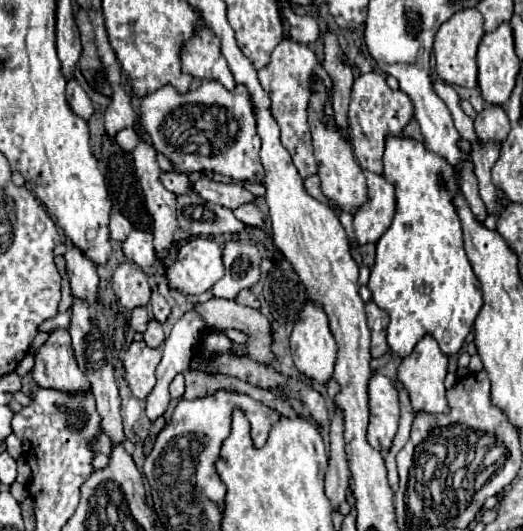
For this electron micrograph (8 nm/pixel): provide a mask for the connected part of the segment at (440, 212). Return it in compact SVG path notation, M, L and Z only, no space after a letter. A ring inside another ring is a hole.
M406 135L386 137L386 149L382 161L384 161L384 177L394 185L396 191L396 215L390 229L376 243L376 263L370 271L368 287L372 291L374 303L390 315L388 345L394 353L406 357L410 355L418 339L430 333L446 355L458 353L482 307L480 283L464 253L460 217L452 203L460 189L458 173L444 157L428 151L422 141Z

